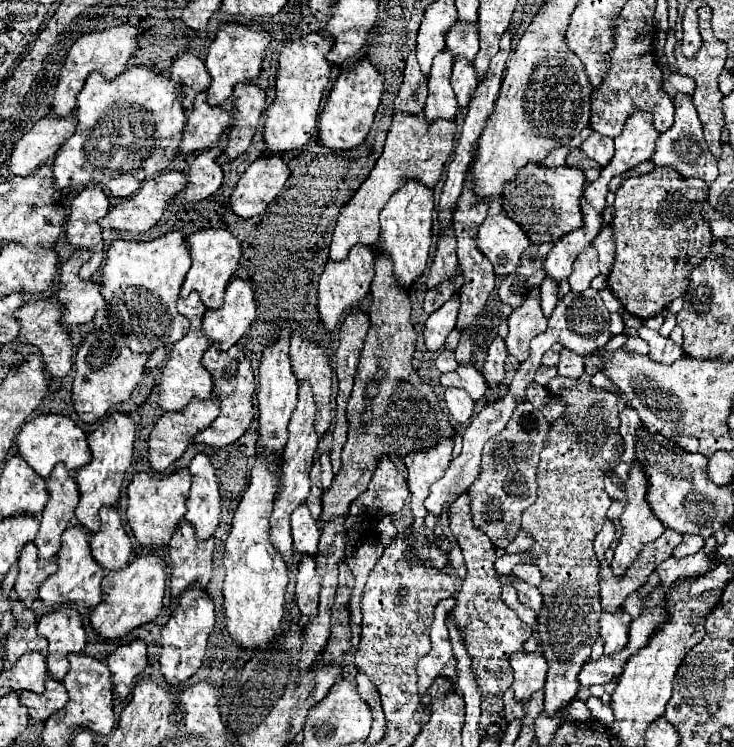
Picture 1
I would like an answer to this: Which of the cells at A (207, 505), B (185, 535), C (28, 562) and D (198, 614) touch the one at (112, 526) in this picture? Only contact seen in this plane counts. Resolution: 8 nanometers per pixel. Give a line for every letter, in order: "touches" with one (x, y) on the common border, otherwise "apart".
A: apart
B: apart
C: apart
D: apart

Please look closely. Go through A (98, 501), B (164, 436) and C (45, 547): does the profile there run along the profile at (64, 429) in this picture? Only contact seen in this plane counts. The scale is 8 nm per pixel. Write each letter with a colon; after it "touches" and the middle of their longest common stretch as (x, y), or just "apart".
A: touches (90, 453)
B: apart
C: touches (64, 467)

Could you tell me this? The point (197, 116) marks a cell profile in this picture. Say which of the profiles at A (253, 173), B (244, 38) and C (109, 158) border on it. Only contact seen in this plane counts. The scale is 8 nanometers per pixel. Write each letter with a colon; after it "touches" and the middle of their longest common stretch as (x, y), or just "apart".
A: apart
B: touches (209, 103)
C: touches (182, 132)

